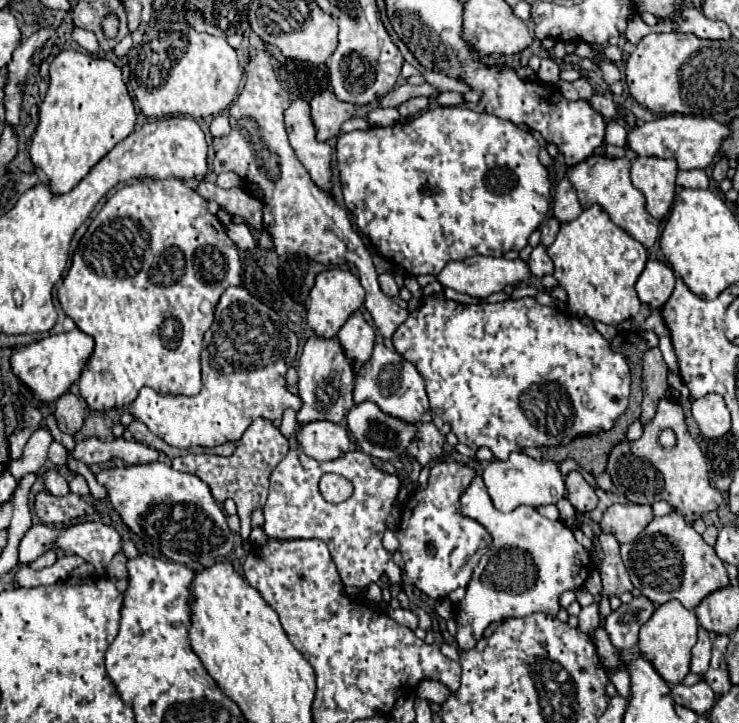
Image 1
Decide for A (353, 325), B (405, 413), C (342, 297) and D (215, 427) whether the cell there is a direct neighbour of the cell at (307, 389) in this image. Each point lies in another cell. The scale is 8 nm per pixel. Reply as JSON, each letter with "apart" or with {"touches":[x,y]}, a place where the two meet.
{"A":{"touches":[345,355]},"B":{"touches":[353,388]},"C":{"touches":[324,338]},"D":{"touches":[301,402]}}

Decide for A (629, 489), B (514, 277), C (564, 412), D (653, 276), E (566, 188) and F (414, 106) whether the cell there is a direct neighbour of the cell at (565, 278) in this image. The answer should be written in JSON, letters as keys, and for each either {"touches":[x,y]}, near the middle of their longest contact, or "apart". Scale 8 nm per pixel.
{"A":"apart","B":"apart","C":{"touches":[572,315]},"D":{"touches":[638,279]},"E":{"touches":[575,218]},"F":"apart"}

